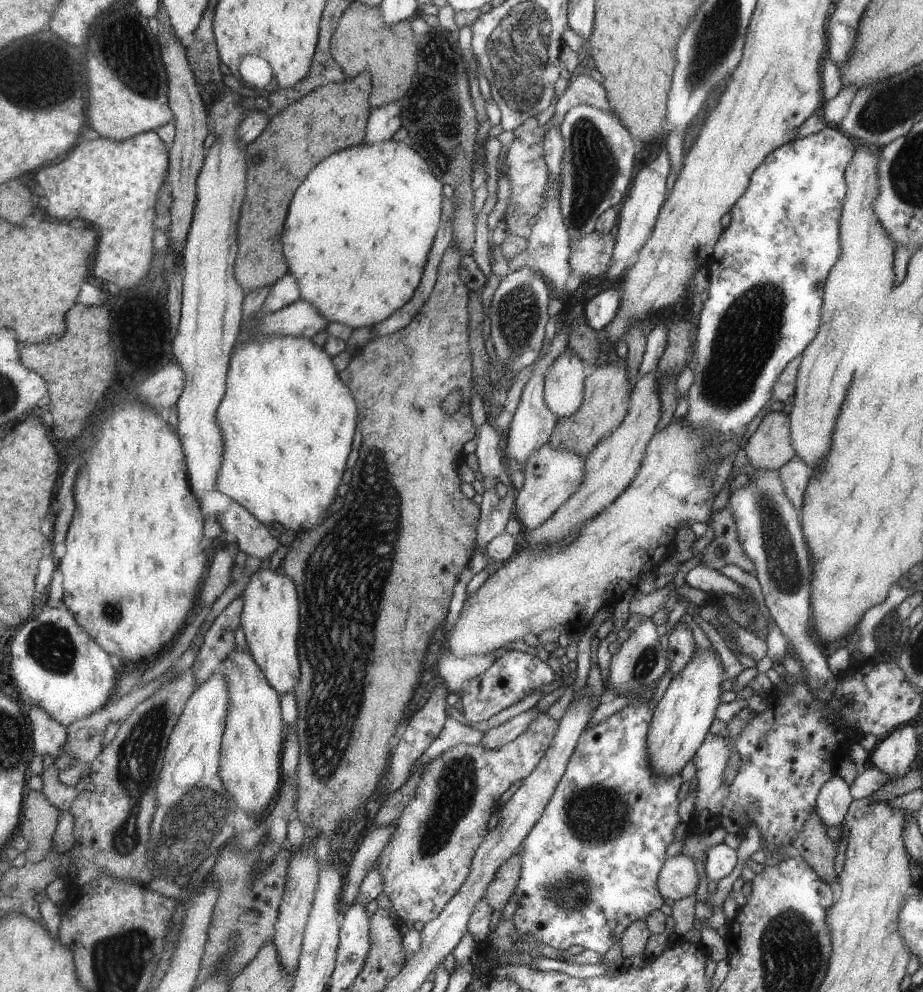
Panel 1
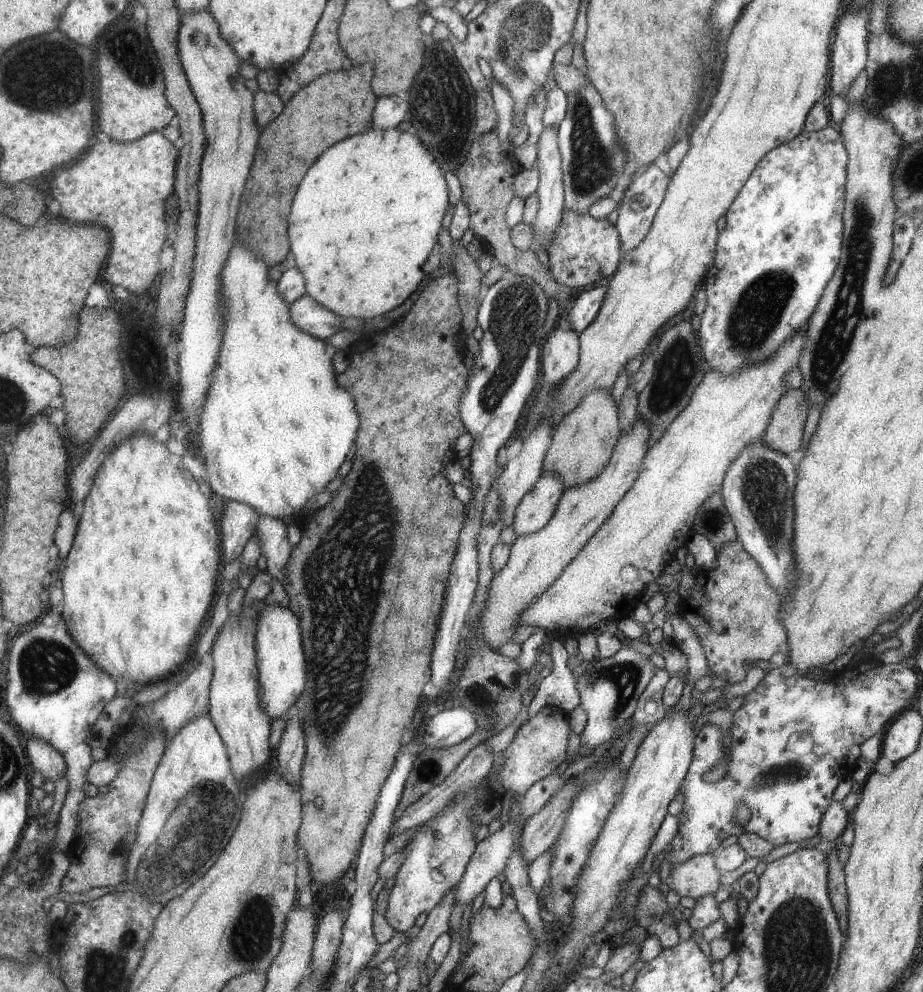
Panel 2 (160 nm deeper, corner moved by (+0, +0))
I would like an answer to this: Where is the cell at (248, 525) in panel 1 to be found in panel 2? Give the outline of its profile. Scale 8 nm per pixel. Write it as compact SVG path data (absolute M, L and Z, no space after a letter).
M259 517L255 532L261 546L260 554L266 558L266 568L272 578L280 581L286 575L286 564L290 562L293 546L285 537L286 523L271 517Z

